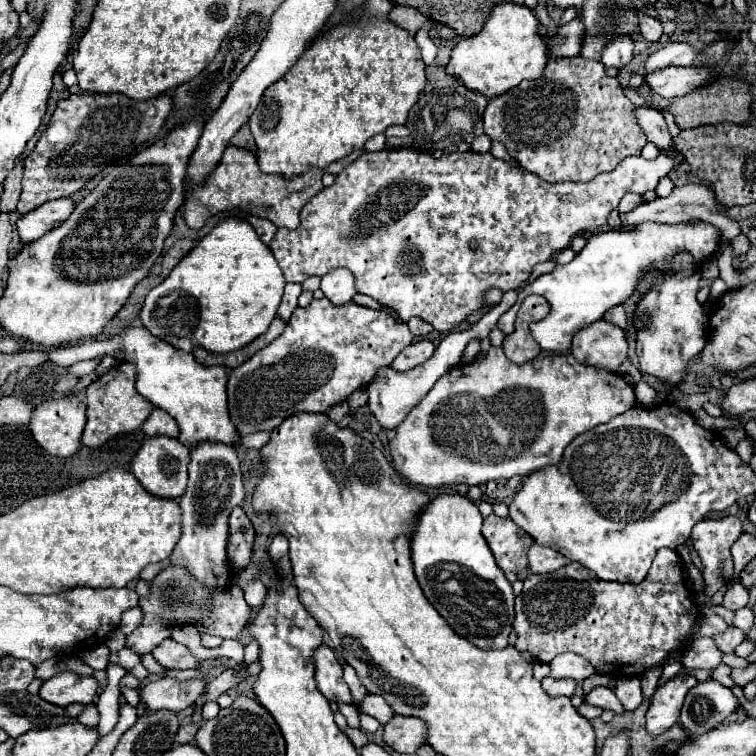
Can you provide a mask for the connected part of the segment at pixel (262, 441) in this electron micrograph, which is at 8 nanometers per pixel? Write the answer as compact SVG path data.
M256 432L241 436L237 446L259 450L269 441L270 434L270 432Z

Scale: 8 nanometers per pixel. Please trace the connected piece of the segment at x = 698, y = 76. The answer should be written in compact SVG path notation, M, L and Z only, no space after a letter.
M667 66L667 70L659 70L655 74L645 76L645 84L653 94L673 100L689 94L693 88L699 88L713 76L713 68L707 66L691 66L691 68L675 68Z

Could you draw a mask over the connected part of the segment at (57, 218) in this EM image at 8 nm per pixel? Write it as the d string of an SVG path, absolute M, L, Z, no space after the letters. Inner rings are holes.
M59 198L55 202L45 202L39 206L39 210L33 210L31 214L25 214L19 218L19 236L23 242L31 242L47 234L49 230L57 228L61 222L69 218L69 214L75 210L75 202L71 198Z

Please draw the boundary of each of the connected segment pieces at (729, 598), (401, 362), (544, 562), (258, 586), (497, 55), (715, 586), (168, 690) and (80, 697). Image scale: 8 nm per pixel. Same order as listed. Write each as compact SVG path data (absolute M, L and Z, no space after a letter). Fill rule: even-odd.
M733 582L731 588L725 592L723 606L729 610L741 610L747 606L747 600L749 600L749 590L743 588L739 582Z
M423 338L423 340L419 340L419 342L407 346L407 348L393 360L391 366L393 366L395 370L399 370L399 372L405 372L405 370L411 370L411 368L423 364L427 358L433 356L433 352L435 352L435 344L433 344L431 340L427 340L427 338Z
M533 544L529 550L529 570L533 574L547 574L547 572L555 572L563 566L567 566L567 558L563 558L563 554L555 552L553 548L545 548L539 544Z
M253 582L251 586L247 586L245 590L245 600L251 608L261 608L263 600L267 596L267 586L263 582Z
M499 2L485 20L479 34L463 38L453 48L447 72L463 80L471 90L485 94L487 98L501 96L523 80L535 80L543 76L543 68L549 62L547 36L539 34L539 20L527 6Z
M727 516L727 518L719 518L719 520L701 520L695 524L693 534L691 534L691 542L703 562L703 578L707 584L705 592L709 596L713 596L721 586L725 586L731 580L733 560L731 560L729 548L741 534L743 534L743 528L741 528L741 520L737 516Z
M151 680L143 688L139 688L139 700L147 710L181 712L195 704L195 700L205 692L205 686L207 684L203 680Z
M63 670L43 682L39 696L51 704L57 706L69 706L73 702L79 704L91 704L97 696L97 680L93 676L81 676L71 670Z

